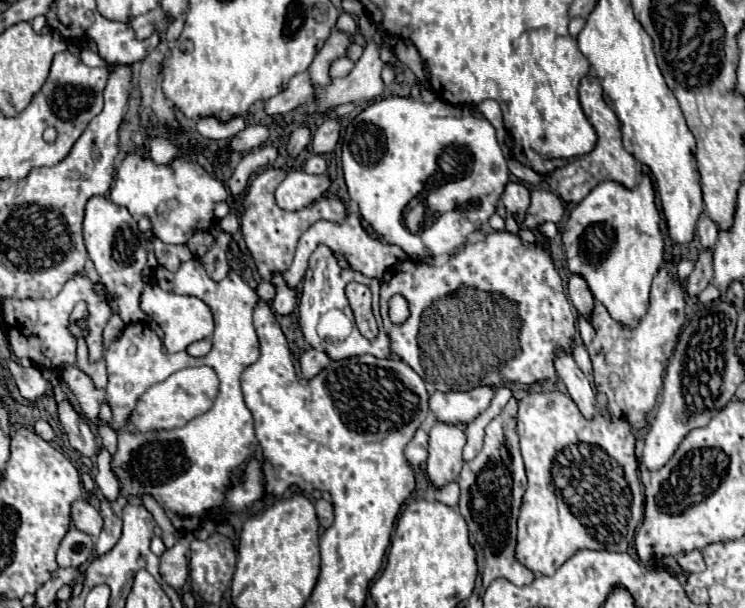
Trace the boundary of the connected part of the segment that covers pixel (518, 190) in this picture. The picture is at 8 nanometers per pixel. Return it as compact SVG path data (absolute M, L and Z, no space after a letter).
M507 183L507 189L503 193L503 205L509 213L513 213L521 221L527 213L529 203L531 203L531 195L523 183Z

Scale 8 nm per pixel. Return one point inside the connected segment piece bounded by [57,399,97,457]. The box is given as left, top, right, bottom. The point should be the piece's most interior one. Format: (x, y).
(81, 437)

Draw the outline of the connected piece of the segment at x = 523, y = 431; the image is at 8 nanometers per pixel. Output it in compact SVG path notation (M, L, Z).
M553 391L523 397L519 401L515 429L529 479L519 513L519 561L533 573L553 575L579 549L627 551L633 541L635 527L643 517L643 497L635 459L635 435L627 419L607 419L599 413L589 421L581 415L571 397Z

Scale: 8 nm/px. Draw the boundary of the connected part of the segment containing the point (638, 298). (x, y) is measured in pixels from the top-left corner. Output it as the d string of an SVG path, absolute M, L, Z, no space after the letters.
M643 175L643 181L637 185L637 189L625 189L613 181L599 183L571 211L569 221L563 227L563 245L569 273L581 275L587 281L595 301L599 301L617 323L635 329L641 317L647 313L651 281L663 263L663 237L659 229L659 211L655 207L655 191L651 179Z

